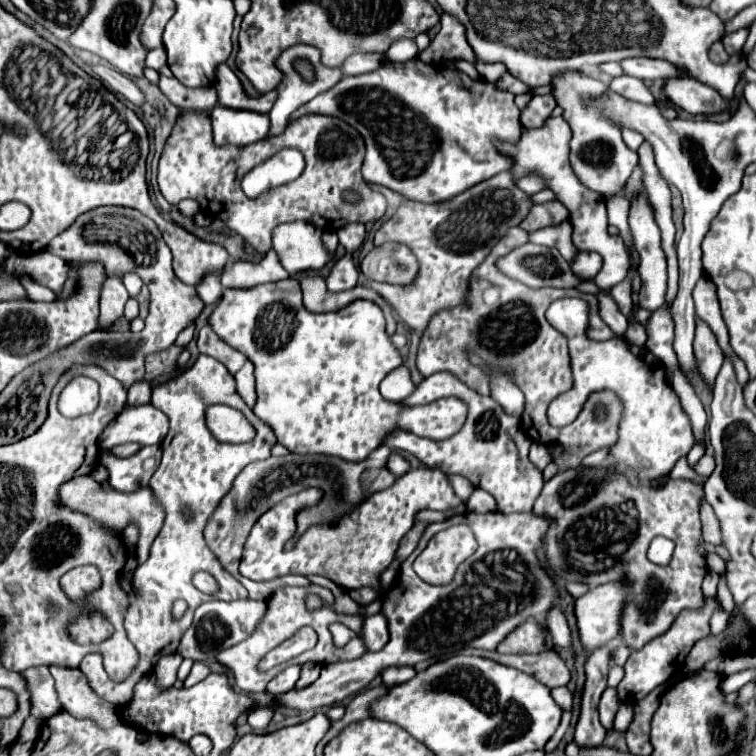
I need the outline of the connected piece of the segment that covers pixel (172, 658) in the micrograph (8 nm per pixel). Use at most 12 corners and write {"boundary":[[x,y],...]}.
{"boundary":[[179,654],[161,656],[155,666],[159,688],[173,688],[177,668]]}

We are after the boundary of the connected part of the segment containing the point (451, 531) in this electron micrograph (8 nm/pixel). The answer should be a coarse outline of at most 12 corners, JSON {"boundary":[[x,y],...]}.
{"boundary":[[465,524],[437,532],[415,574],[447,584],[477,548]]}

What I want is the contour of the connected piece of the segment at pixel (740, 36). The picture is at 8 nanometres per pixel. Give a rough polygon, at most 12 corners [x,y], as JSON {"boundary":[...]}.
{"boundary":[[747,28],[723,36],[729,54],[741,52]]}

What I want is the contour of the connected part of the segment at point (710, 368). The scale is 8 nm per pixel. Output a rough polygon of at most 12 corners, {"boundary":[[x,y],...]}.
{"boundary":[[697,318],[693,350],[701,378],[713,388],[725,360],[709,324]]}

